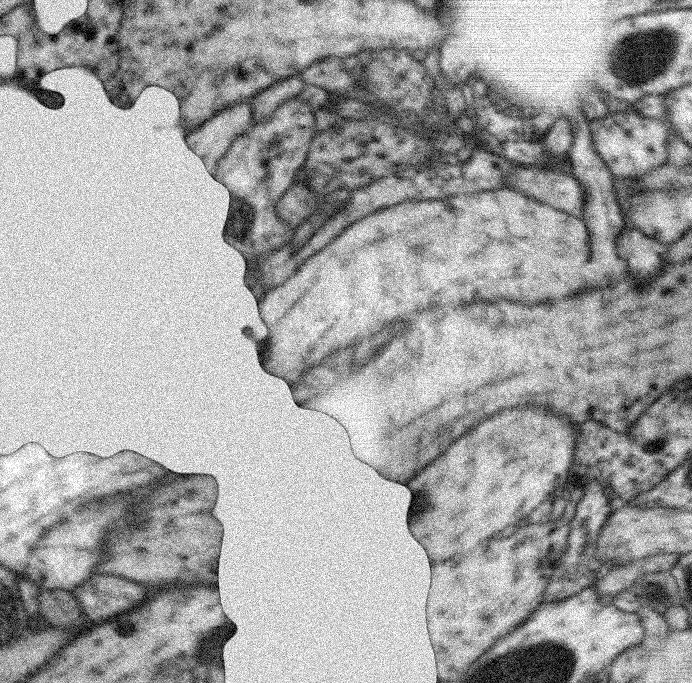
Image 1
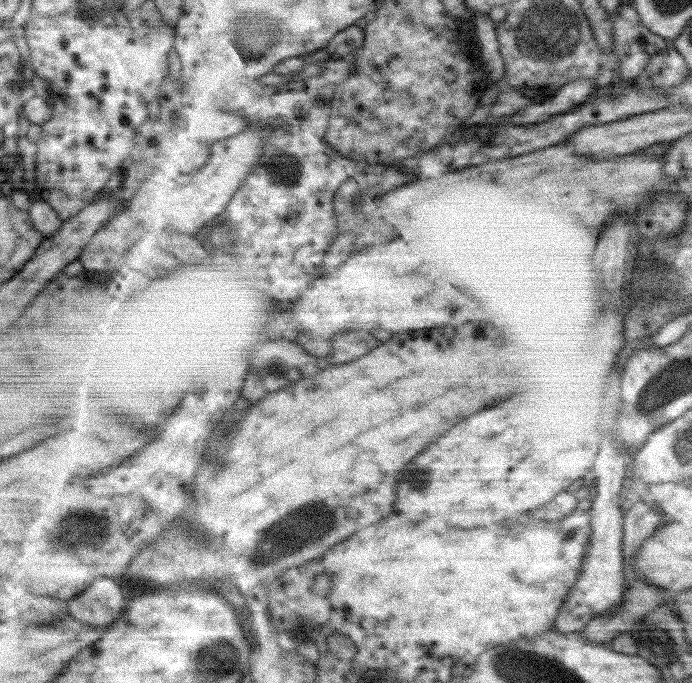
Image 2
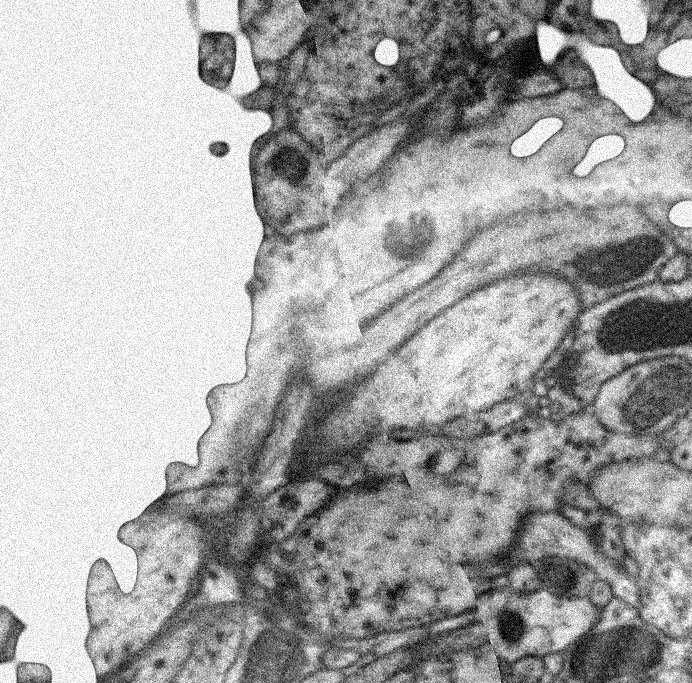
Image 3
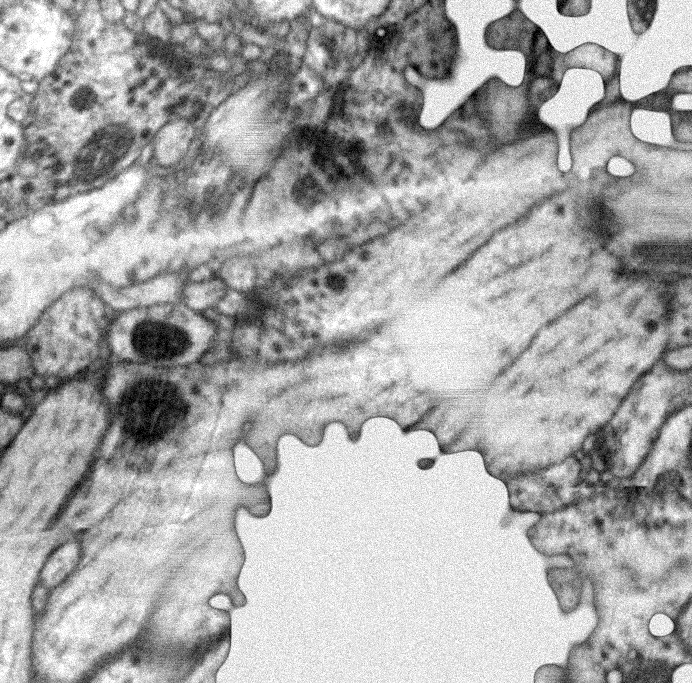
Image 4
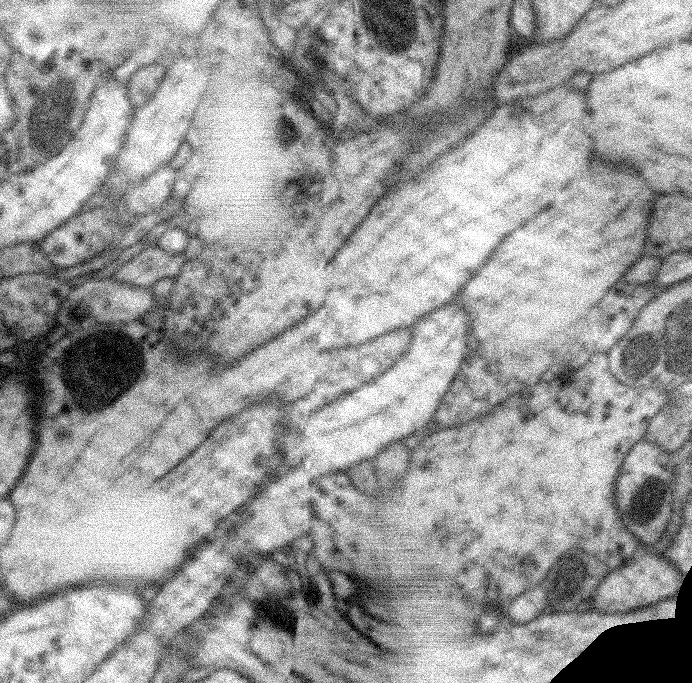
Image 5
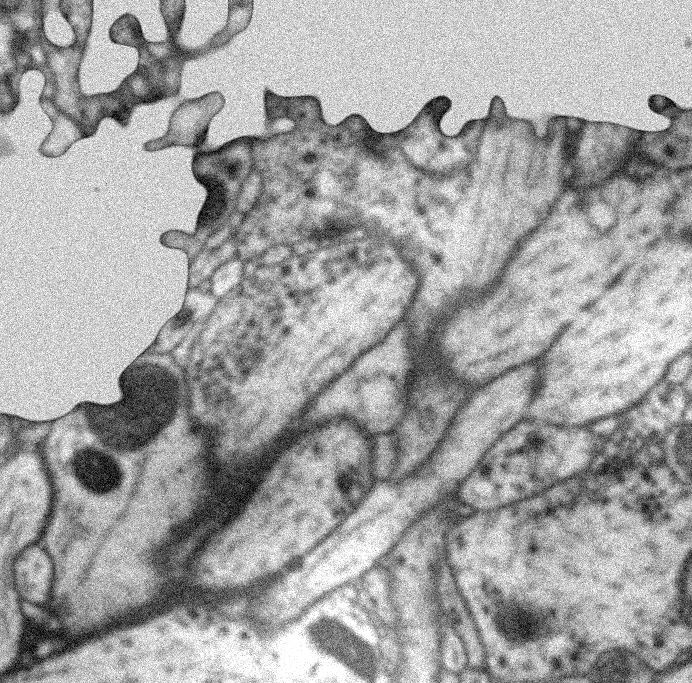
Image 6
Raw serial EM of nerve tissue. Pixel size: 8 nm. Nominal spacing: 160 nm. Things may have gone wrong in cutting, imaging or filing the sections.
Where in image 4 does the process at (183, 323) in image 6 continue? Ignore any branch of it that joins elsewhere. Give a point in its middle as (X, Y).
(207, 295)

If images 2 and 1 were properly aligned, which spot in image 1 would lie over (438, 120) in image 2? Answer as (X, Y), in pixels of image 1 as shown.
(425, 153)

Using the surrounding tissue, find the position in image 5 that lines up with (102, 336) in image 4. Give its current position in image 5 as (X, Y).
(62, 309)

